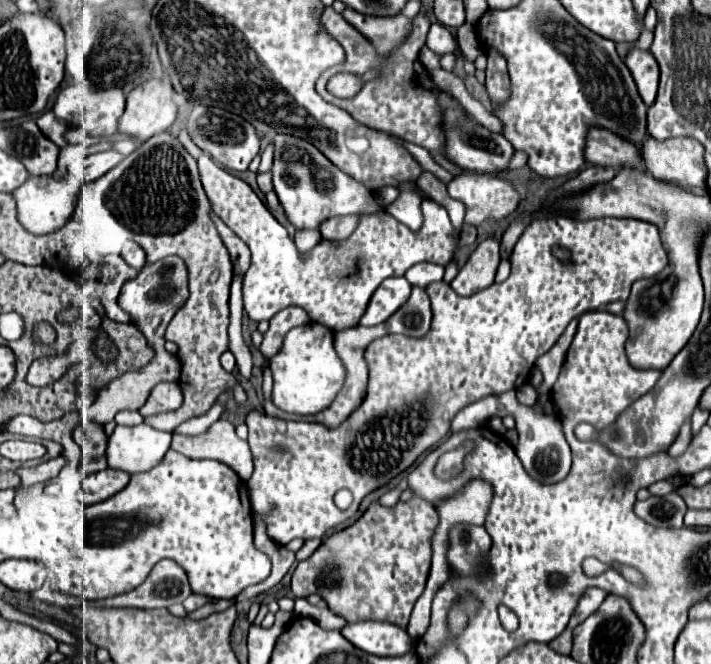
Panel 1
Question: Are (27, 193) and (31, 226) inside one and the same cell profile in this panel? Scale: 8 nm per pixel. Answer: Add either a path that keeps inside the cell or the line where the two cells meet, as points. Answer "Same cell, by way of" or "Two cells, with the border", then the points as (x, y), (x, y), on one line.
Same cell, by way of (34, 208)

